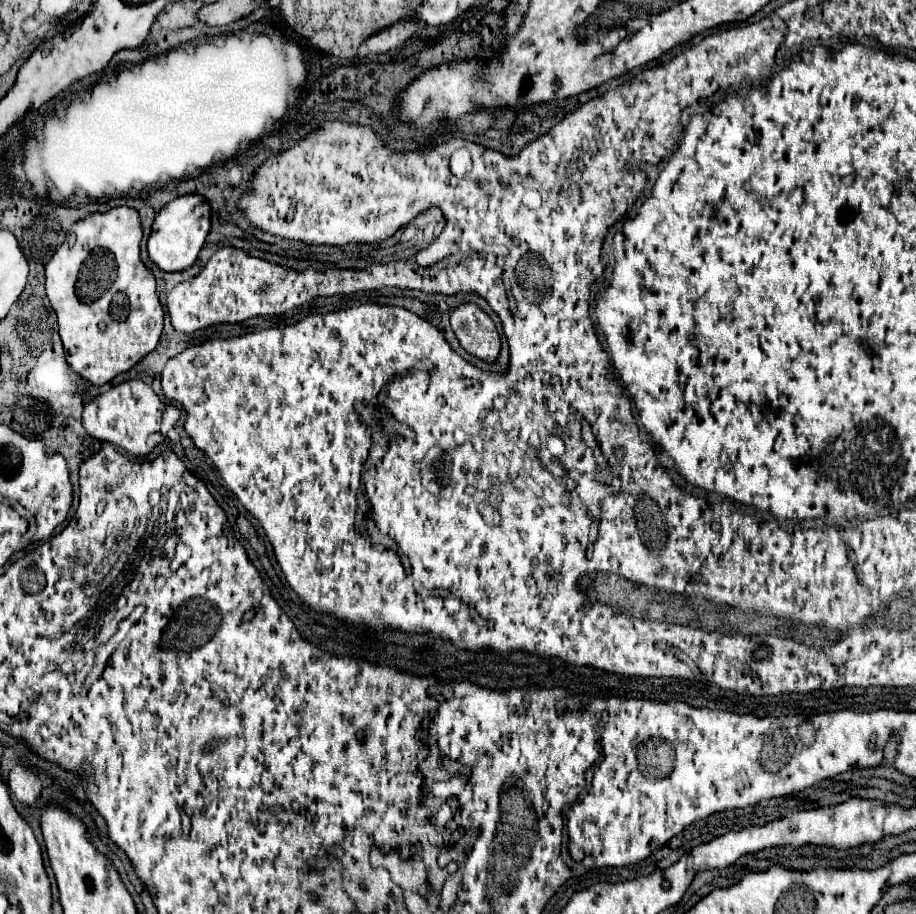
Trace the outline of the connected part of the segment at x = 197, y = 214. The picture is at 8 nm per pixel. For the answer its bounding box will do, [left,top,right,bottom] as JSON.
[148,195,212,271]

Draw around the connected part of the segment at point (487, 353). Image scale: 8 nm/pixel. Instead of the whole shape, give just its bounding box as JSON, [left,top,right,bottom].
[450,303,500,361]

